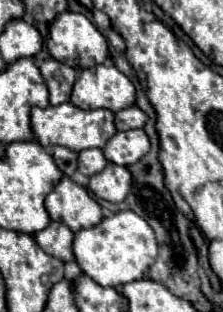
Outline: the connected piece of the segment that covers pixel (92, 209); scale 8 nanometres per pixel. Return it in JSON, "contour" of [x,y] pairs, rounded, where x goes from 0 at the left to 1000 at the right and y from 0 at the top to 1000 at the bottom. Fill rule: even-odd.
{"contour":[[[278,567],[278,580],[206,631],[206,676],[233,708],[305,721],[332,747],[386,728],[422,728],[466,696],[457,663],[314,567]]]}

